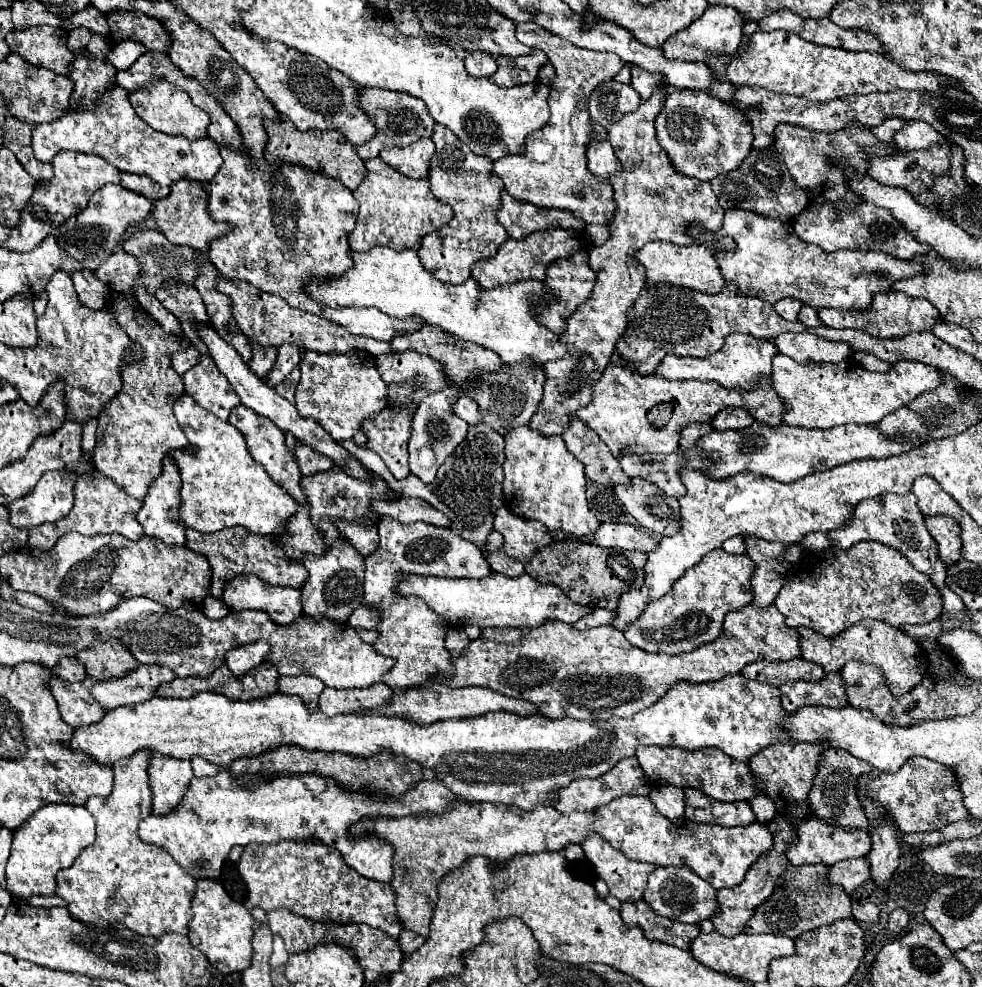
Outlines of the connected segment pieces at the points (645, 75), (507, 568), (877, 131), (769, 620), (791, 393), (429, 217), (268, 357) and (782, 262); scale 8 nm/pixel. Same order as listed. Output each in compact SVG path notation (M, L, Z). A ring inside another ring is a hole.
M632 66L632 88L640 94L640 98L650 98L652 96L652 92L654 92L654 88L660 84L660 82L664 82L664 76L662 74L658 74L658 72L646 72L646 70L642 70L642 68L636 68L636 66Z
M492 532L488 534L488 564L494 572L502 572L508 576L522 576L524 574L524 564L516 562L514 558L508 558L508 554L504 552L504 538L500 532Z
M888 118L888 120L884 120L880 126L872 128L872 134L874 134L876 138L880 138L882 142L890 144L890 142L892 142L894 132L896 132L896 130L900 130L902 126L904 126L904 120L902 120L902 118Z
M772 604L764 610L756 610L756 606L746 606L726 614L724 630L720 638L710 644L704 644L688 654L650 654L644 652L630 642L626 642L624 634L614 626L598 626L588 630L576 630L566 622L544 622L544 626L536 626L532 630L504 630L504 628L484 628L476 640L470 640L464 654L452 654L452 678L430 678L424 686L430 684L446 684L452 688L464 686L484 686L496 690L500 694L512 698L524 698L534 702L546 718L580 718L580 720L608 720L612 716L630 718L636 712L652 706L668 688L676 682L708 682L720 680L728 674L740 672L746 664L756 660L792 660L800 656L800 636L796 628L786 624L784 614Z
M778 352L774 362L772 362L772 382L778 392L778 396L786 402L786 414L784 414L784 424L790 426L804 426L804 428L834 428L840 424L876 424L880 422L886 414L898 410L900 406L906 406L920 394L934 390L934 386L940 386L944 380L942 372L934 366L928 366L924 362L916 360L900 360L892 364L888 372L870 372L866 368L838 362L838 364L822 364L822 362L806 362L800 364L794 358Z
M370 158L366 164L366 178L354 190L354 198L360 202L356 228L348 236L348 244L356 252L366 252L372 246L388 246L394 250L420 250L420 240L432 230L442 228L452 218L452 208L440 202L432 192L428 178L408 178L390 168L380 158Z
M250 342L250 344L252 344L252 350L254 350L254 356L248 362L248 366L252 368L252 372L258 378L266 378L268 372L270 372L270 368L272 368L272 364L274 364L274 360L276 360L276 352L278 350L276 350L276 346L264 348L264 346L256 344L256 342Z
M730 208L724 212L724 226L716 230L716 234L712 234L710 230L700 230L698 222L690 222L688 236L694 238L698 244L706 244L716 250L720 274L728 284L738 286L740 294L756 296L772 304L790 296L814 308L864 310L870 306L874 292L884 292L896 280L924 272L918 262L900 260L884 252L824 252L810 242L796 238L792 222L776 222L776 218L764 218L762 214L740 208ZM726 236L736 242L736 250L730 252L718 246L718 240Z

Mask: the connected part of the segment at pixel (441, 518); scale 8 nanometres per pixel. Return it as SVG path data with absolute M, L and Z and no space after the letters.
M400 498L394 502L380 502L376 500L372 504L372 508L380 514L386 514L398 522L416 522L416 520L424 520L436 526L450 526L448 516L440 514L434 506L428 506L424 500L420 498Z

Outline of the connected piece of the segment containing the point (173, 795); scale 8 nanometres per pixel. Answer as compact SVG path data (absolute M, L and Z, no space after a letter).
M154 754L150 760L150 786L152 786L152 814L164 816L170 814L184 798L190 786L192 766L190 760L178 760L164 754Z

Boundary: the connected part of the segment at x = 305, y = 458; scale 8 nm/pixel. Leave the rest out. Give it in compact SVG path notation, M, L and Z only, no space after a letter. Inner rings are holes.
M300 446L294 450L294 458L300 466L300 472L304 476L316 474L320 470L330 470L332 462L328 462L328 458L324 458L322 454L316 454L316 450L308 450L308 446Z

